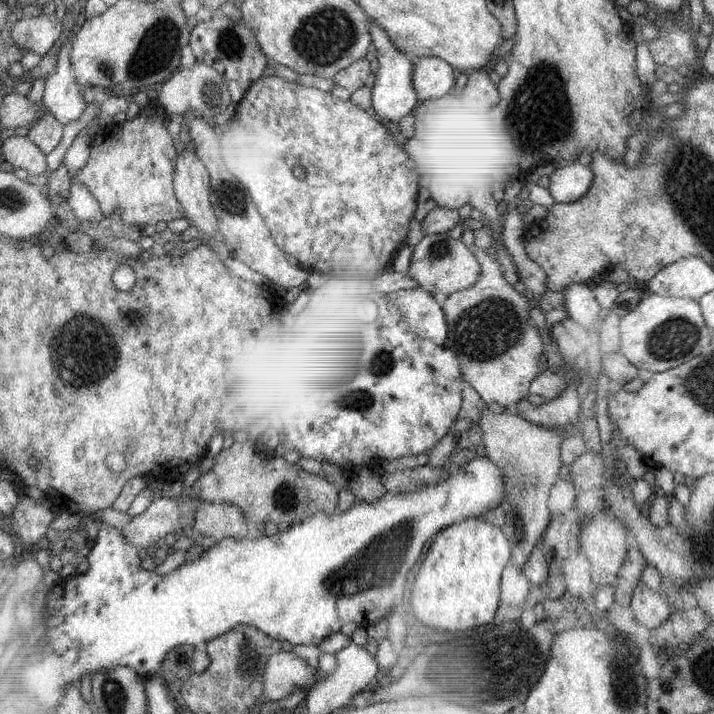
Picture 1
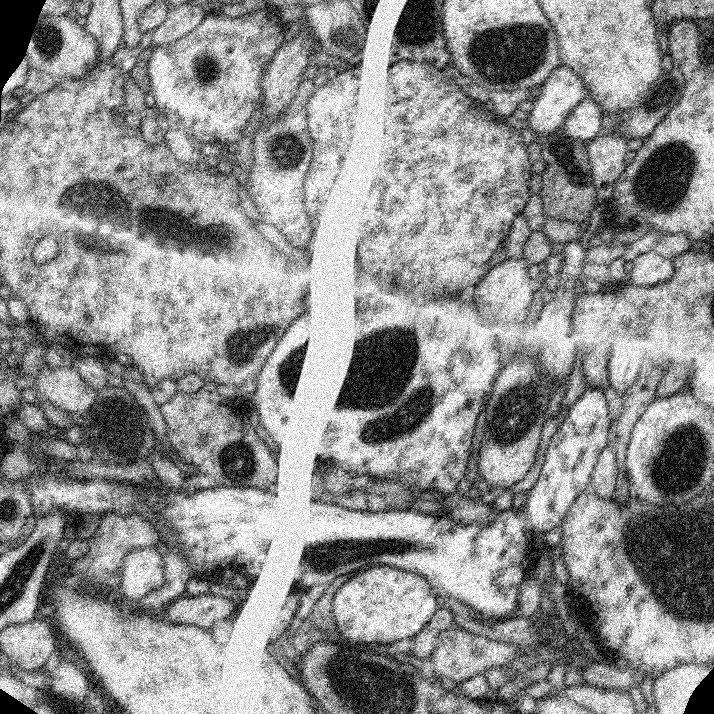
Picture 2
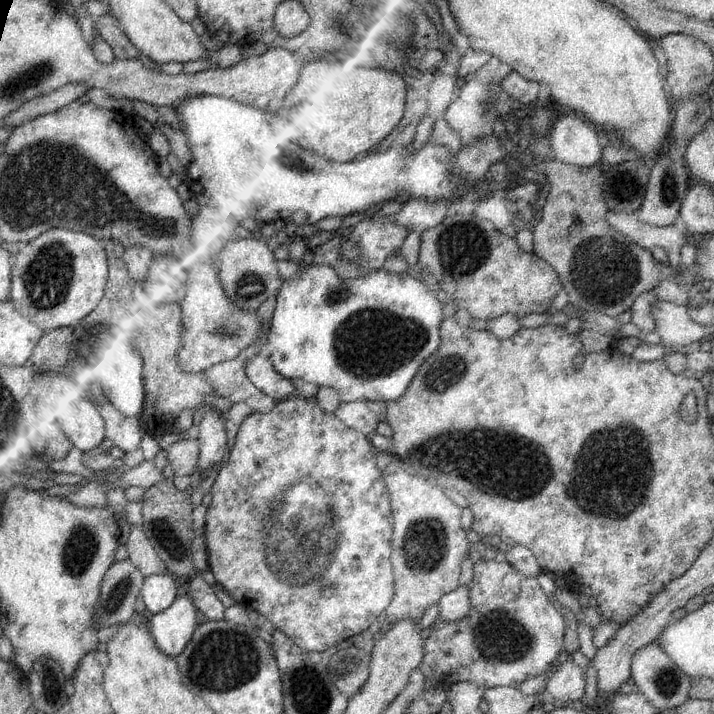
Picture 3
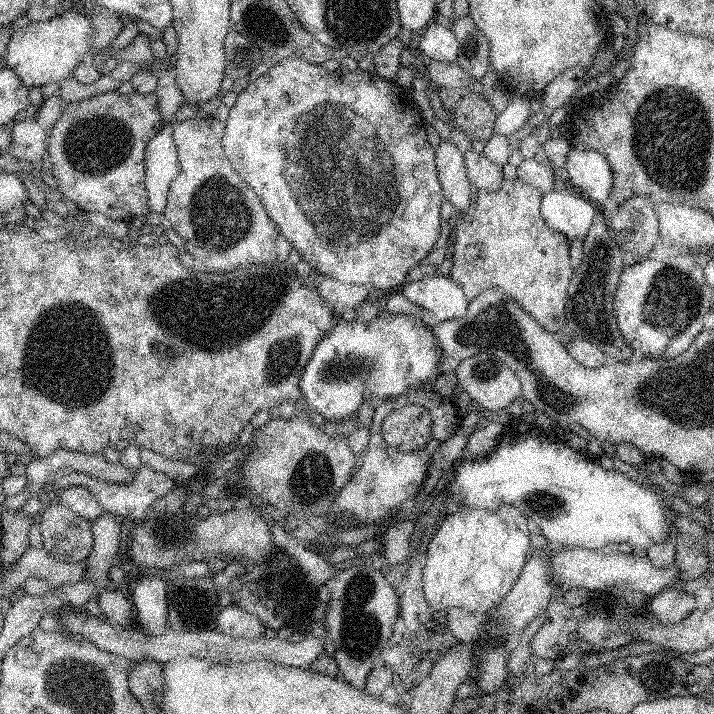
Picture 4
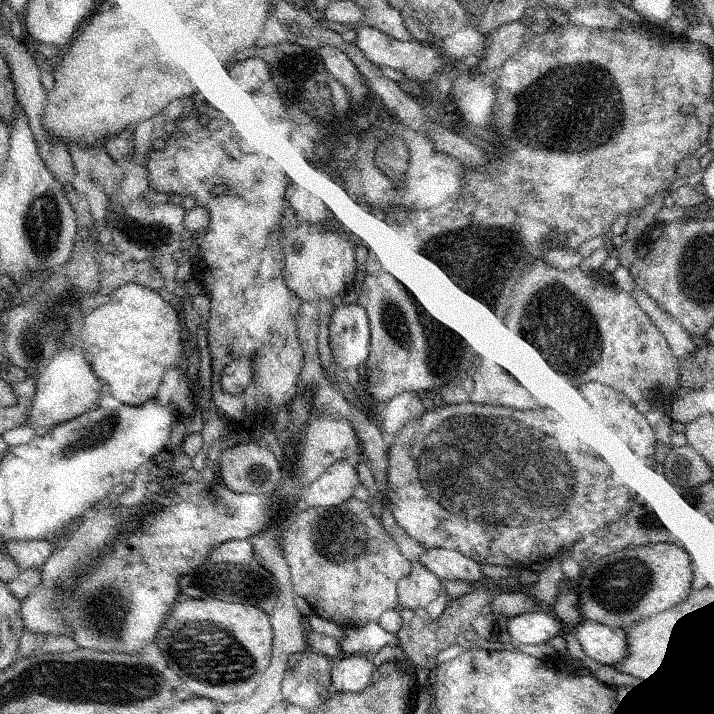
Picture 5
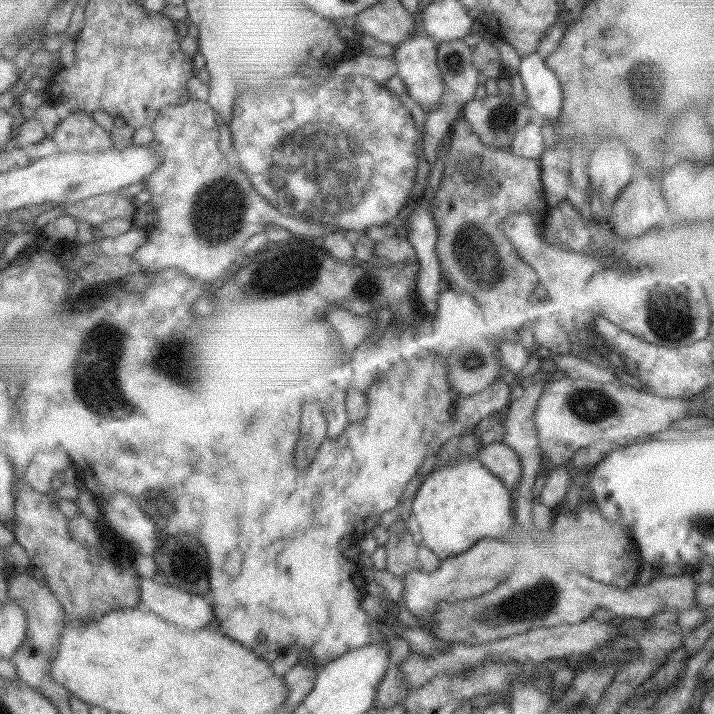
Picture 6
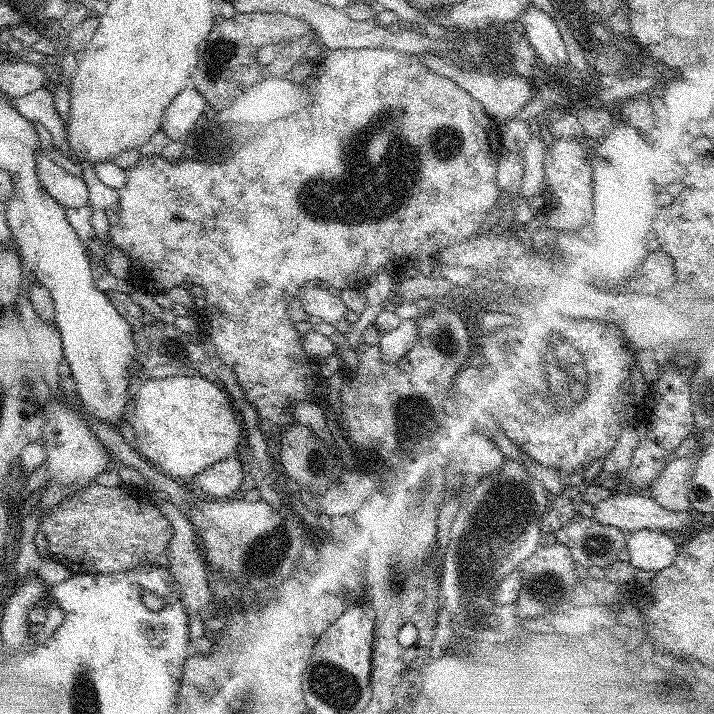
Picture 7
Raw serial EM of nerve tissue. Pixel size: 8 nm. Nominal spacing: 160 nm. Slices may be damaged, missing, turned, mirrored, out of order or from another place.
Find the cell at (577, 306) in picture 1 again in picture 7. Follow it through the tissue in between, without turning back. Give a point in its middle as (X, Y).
(580, 619)

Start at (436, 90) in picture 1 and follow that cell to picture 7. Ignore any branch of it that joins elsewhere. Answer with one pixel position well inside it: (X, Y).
(652, 551)

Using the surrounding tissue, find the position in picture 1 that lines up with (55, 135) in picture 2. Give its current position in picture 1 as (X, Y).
(6, 278)

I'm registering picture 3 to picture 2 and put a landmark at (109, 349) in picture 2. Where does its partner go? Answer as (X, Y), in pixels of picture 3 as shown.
(608, 345)

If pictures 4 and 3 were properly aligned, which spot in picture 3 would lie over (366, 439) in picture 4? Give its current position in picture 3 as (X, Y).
(390, 272)

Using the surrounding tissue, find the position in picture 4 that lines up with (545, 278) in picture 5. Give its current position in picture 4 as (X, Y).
(194, 255)

